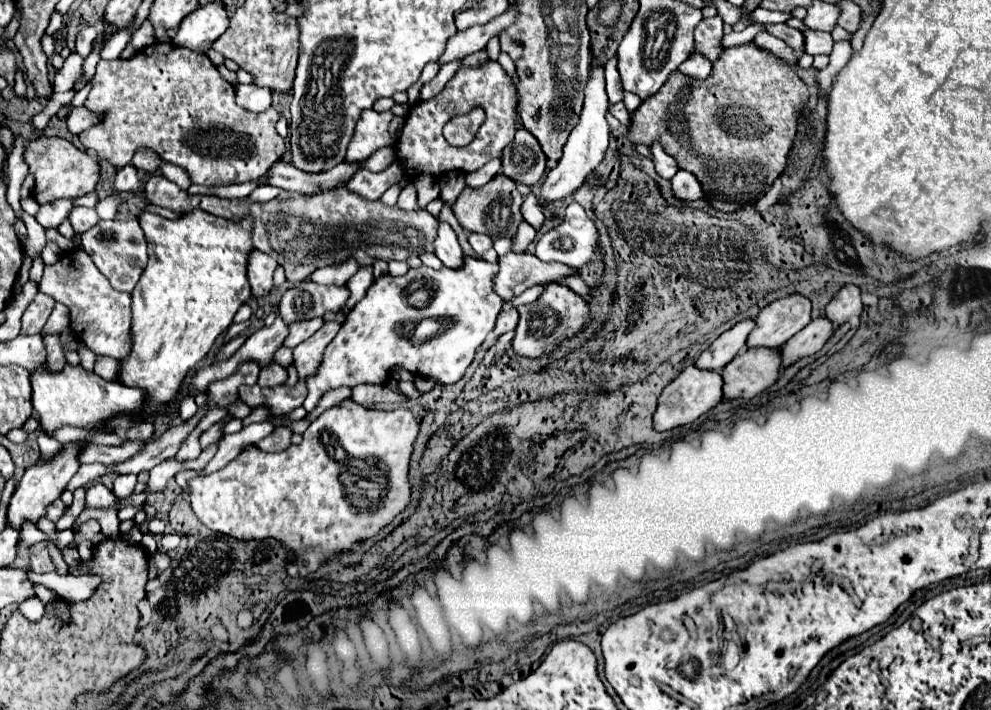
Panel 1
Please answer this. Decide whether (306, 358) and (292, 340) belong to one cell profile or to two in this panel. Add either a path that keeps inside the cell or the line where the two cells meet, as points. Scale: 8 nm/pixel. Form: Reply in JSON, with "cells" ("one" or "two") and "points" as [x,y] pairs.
{"cells":"two","points":[[294,350],[297,345],[300,345],[311,335],[314,335],[320,329],[324,320]]}

